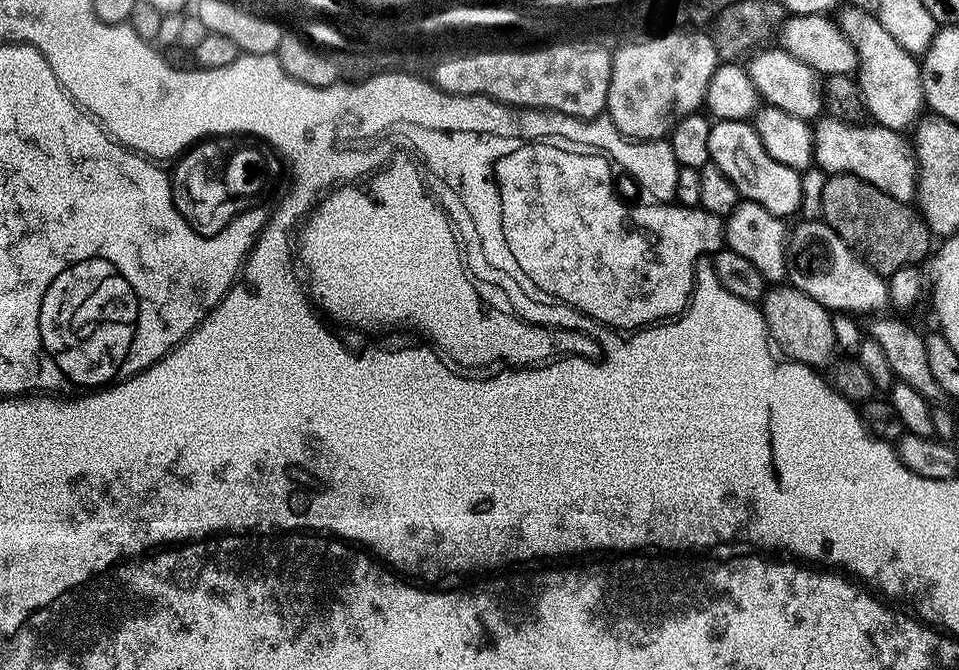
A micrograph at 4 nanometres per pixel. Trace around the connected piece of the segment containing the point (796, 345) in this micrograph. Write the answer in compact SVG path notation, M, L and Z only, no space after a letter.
M791 286L769 287L764 293L762 311L769 341L779 351L781 348L787 359L809 366L820 366L816 364L824 363L827 365L833 359L838 348L832 325L833 313L818 302L814 302L810 294Z

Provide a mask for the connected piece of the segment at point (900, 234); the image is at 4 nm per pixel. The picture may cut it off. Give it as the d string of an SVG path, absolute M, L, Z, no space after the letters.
M837 172L829 175L822 186L821 217L824 223L838 234L838 238L842 238L842 242L846 242L857 258L865 260L879 276L885 278L902 267L919 265L920 259L929 255L934 244L928 225L908 207L905 201L890 198L890 194L878 190L878 186L854 174Z

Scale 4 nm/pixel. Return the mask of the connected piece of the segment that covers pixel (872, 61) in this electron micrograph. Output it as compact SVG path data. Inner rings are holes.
M872 15L868 20L868 44L862 44L862 54L856 54L857 69L854 79L860 85L860 97L864 99L867 115L881 128L889 128L895 132L903 133L904 128L911 129L918 117L925 111L926 101L924 99L924 87L920 77L921 61L915 55L909 53L898 44L883 29L877 17Z

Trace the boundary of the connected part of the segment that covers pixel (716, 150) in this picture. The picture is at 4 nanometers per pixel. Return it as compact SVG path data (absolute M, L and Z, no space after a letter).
M716 120L709 130L709 161L735 186L741 197L750 202L758 202L770 214L788 218L791 212L801 211L803 182L801 173L790 166L782 166L762 146L755 127L748 120Z

